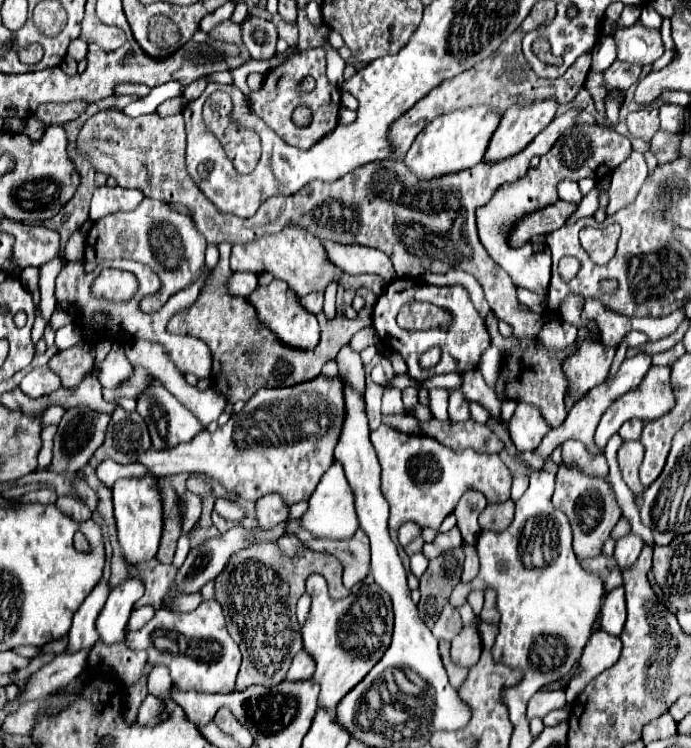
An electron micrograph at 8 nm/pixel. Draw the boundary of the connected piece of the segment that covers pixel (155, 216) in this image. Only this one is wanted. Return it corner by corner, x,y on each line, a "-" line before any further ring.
143,199
141,205
129,213
111,213
95,221
95,231
91,227
85,247
85,269
93,271
105,259
133,259
147,263
161,279
159,299
165,303
173,293
189,287
197,281
205,269
205,249
207,241
201,237
189,221
187,215
181,215
169,209
167,203
155,199

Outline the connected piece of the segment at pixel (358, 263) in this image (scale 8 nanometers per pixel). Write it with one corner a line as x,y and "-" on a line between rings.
323,241
329,259
341,267
345,273
351,275
359,275
359,273
377,273
381,275
387,283
395,279
395,269
391,259
373,249
373,247
361,247
361,245
339,245
339,243
331,243
331,241

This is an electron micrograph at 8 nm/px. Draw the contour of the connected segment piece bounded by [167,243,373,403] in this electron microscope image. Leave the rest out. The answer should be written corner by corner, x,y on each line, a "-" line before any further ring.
219,245
221,259
217,267
209,273
209,279
199,295
199,299
185,311
175,315
167,329
169,333
189,333
201,337
211,353
213,353
213,371
211,371
211,387
217,389
229,403
247,401
259,387
289,387
301,381
309,381
321,373
321,367
327,359
335,359
339,349
349,343
349,339
371,325
371,309
363,307
357,319
339,319
327,321
323,313
317,313
317,321
321,327
321,339
315,349
297,349
277,341
275,333
257,317
257,311
245,297
231,295
227,283
233,275
229,267
231,245

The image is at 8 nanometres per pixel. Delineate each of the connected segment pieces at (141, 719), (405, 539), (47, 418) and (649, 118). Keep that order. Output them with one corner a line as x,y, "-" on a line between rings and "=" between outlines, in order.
147,695
143,699
143,703
139,705
139,713
137,713
137,723
141,725
159,725
161,719
157,713
161,713
161,707
163,707
163,701
159,701
155,695
=
413,522
405,523
398,530
398,539
402,547
407,546
419,535
421,535
421,528
=
59,405
49,407
49,409
41,415
41,425
43,425
43,427
47,427
47,425
57,425
57,423
61,421
63,413
65,413
65,409
59,407
=
645,107
641,111
627,115
627,127
633,137
639,137
643,141
651,141
651,137
659,131
659,117
657,107

